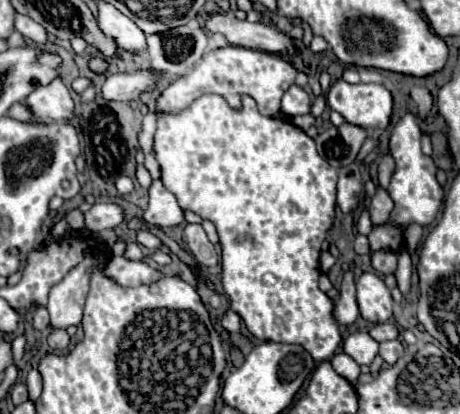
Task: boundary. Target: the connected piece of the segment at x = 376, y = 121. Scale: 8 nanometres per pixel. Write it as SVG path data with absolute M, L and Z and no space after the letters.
M337 79L329 93L327 103L333 111L341 113L347 123L359 125L367 131L387 127L393 109L393 97L383 85L375 83L347 83Z

